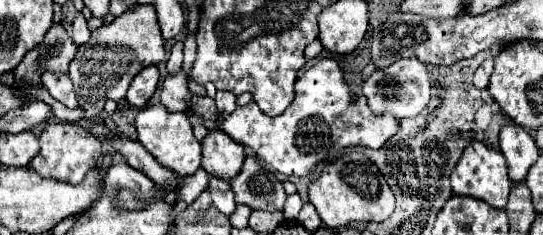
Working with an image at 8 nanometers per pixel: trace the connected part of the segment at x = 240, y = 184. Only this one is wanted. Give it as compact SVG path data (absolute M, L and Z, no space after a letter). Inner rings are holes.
M247 151L241 171L231 181L237 203L249 205L251 209L275 211L283 209L287 193L281 181L267 169L263 169L255 155Z

